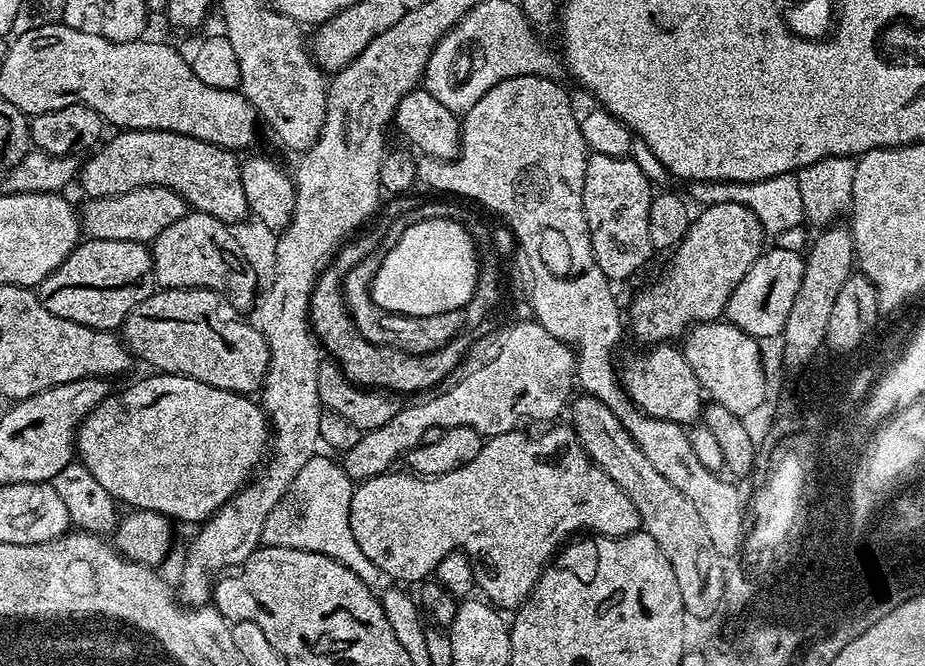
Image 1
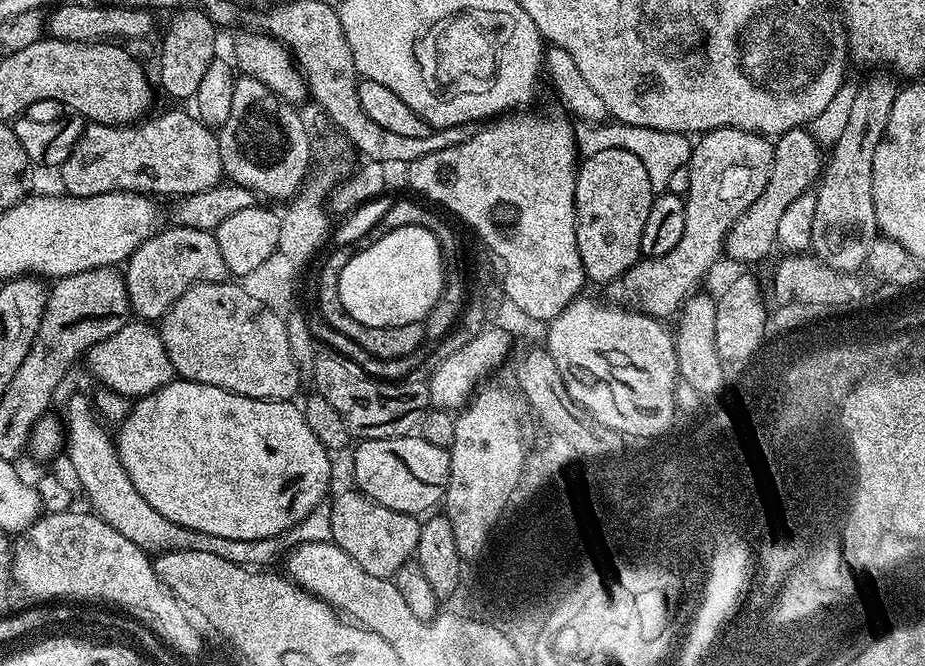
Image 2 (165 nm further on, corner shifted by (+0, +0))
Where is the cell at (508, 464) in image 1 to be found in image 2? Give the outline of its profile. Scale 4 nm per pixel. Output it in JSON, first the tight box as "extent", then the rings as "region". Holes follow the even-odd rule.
{"extent":[330,491,421,580],"region":[[[359,491],[340,492],[330,500],[331,543],[337,544],[354,562],[358,562],[361,572],[377,576],[383,580],[395,577],[404,563],[416,551],[421,521],[415,516],[407,516],[398,510],[386,510],[386,506],[376,504]]]}

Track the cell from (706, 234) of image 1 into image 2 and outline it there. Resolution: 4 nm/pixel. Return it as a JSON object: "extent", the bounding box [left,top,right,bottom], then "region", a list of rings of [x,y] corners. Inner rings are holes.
{"extent":[726,127,825,264],"region":[[[807,127],[791,128],[775,137],[772,150],[772,173],[766,190],[762,190],[754,206],[744,211],[742,218],[738,218],[729,230],[726,256],[732,260],[745,260],[746,263],[752,264],[755,260],[762,259],[771,248],[773,250],[777,239],[778,222],[781,221],[786,206],[800,195],[807,193],[819,181],[825,163],[825,153]]]}

